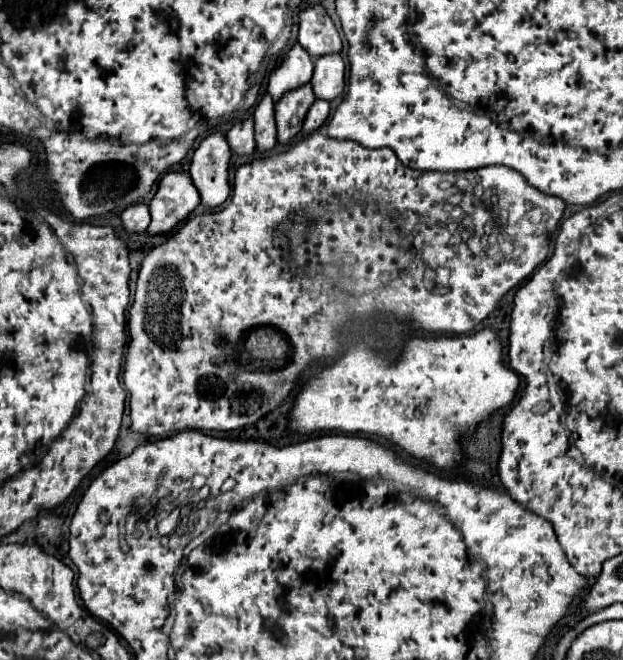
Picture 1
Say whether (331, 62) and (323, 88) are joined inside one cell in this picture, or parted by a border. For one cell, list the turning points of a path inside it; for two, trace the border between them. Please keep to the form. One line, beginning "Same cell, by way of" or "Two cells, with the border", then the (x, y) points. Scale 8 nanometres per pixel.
Same cell, by way of (327, 84)

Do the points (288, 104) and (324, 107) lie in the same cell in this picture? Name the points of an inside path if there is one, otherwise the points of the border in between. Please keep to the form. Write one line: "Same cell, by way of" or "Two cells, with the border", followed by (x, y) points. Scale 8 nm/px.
Two cells, with the border (301, 132), (304, 118), (306, 117), (306, 114), (308, 113), (310, 106), (312, 106), (312, 104), (317, 99)

